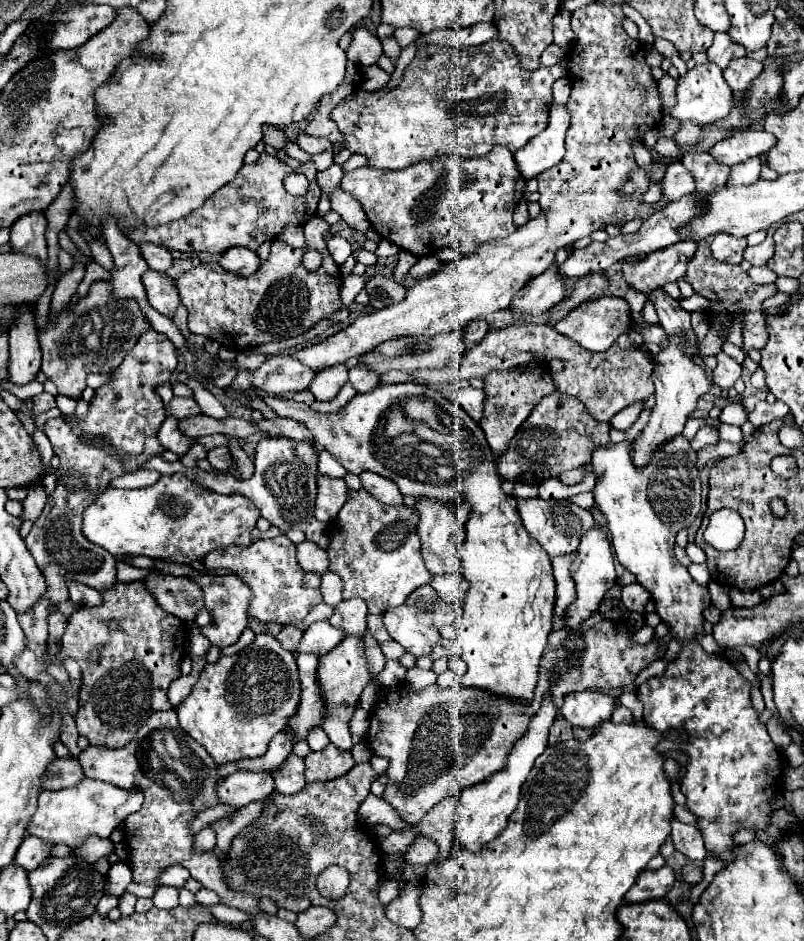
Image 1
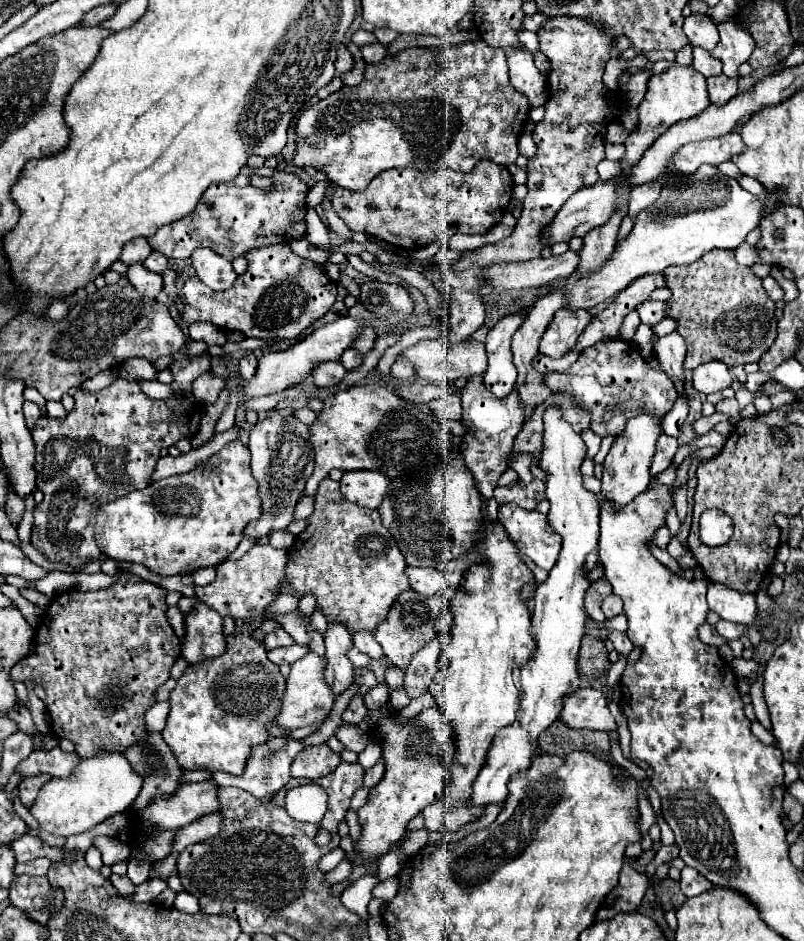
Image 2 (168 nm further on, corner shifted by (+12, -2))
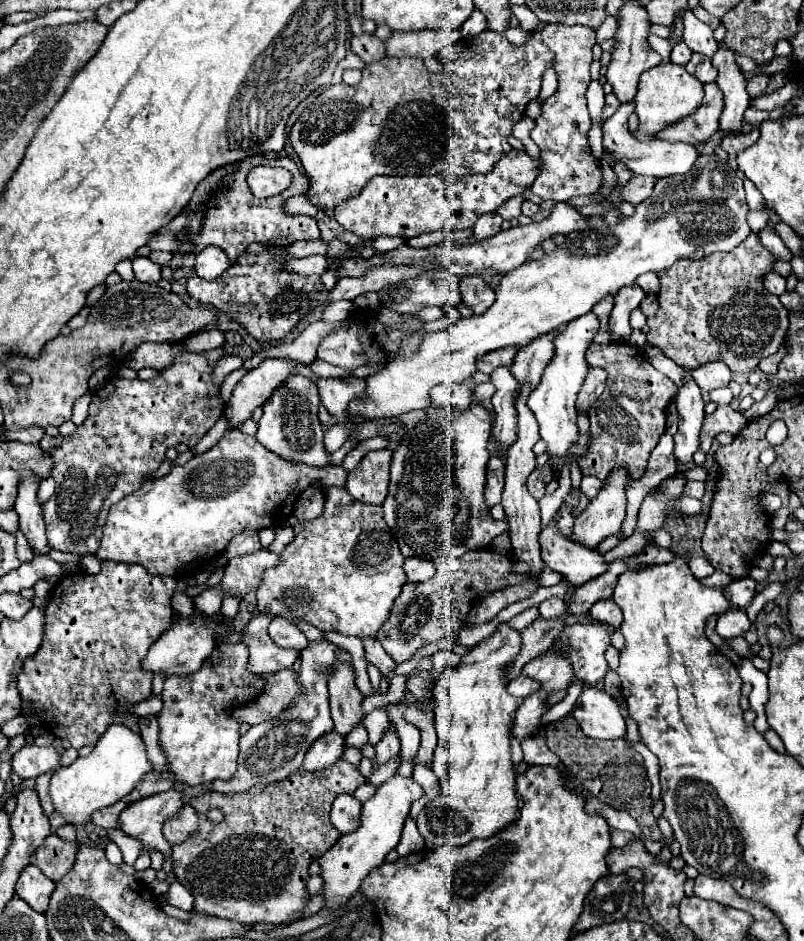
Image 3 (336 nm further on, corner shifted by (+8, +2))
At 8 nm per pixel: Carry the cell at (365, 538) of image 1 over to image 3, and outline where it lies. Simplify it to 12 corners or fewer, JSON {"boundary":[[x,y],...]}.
{"boundary":[[331,486],[257,608],[375,636],[407,582],[383,508]]}

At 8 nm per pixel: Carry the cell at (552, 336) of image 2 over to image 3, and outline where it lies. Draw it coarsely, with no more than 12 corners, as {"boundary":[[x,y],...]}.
{"boundary":[[559,330],[519,348],[511,372],[519,384],[539,384]]}

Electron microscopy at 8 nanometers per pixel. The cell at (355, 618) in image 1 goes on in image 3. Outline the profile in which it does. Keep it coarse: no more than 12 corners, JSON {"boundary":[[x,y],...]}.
{"boundary":[[351,664],[329,678],[335,732],[347,736],[363,718],[363,694]]}

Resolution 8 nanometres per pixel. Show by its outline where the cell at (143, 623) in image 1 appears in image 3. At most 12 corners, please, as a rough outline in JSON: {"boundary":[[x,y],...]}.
{"boundary":[[63,576],[17,688],[57,738],[139,734],[175,578]]}

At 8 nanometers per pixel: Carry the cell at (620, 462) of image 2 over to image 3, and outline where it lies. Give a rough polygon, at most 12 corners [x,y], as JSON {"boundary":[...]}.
{"boundary":[[617,466],[575,520],[573,538],[595,548],[621,532],[627,466]]}

